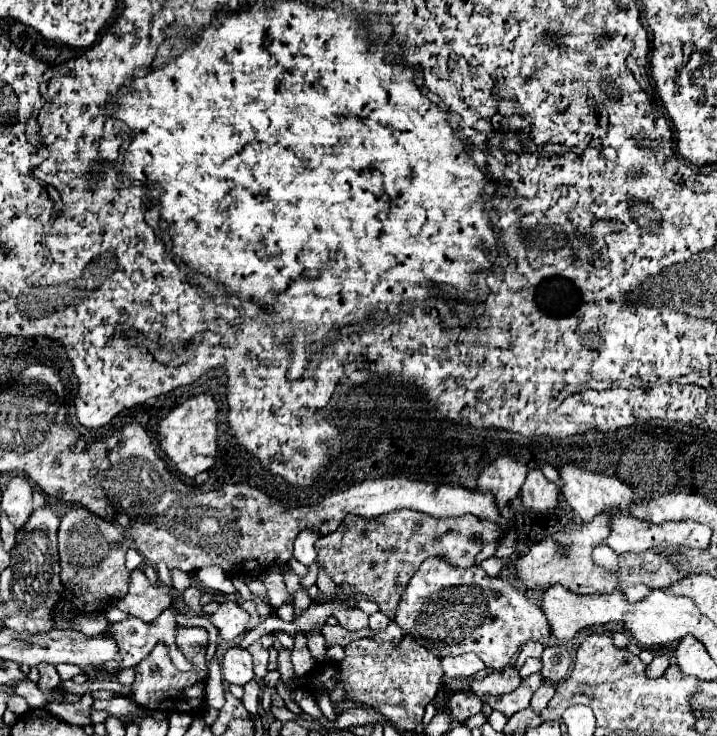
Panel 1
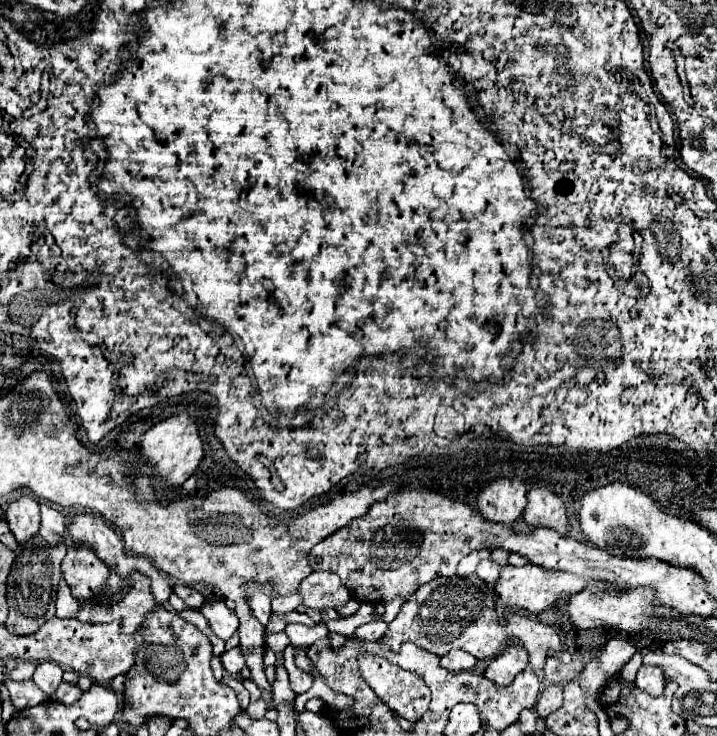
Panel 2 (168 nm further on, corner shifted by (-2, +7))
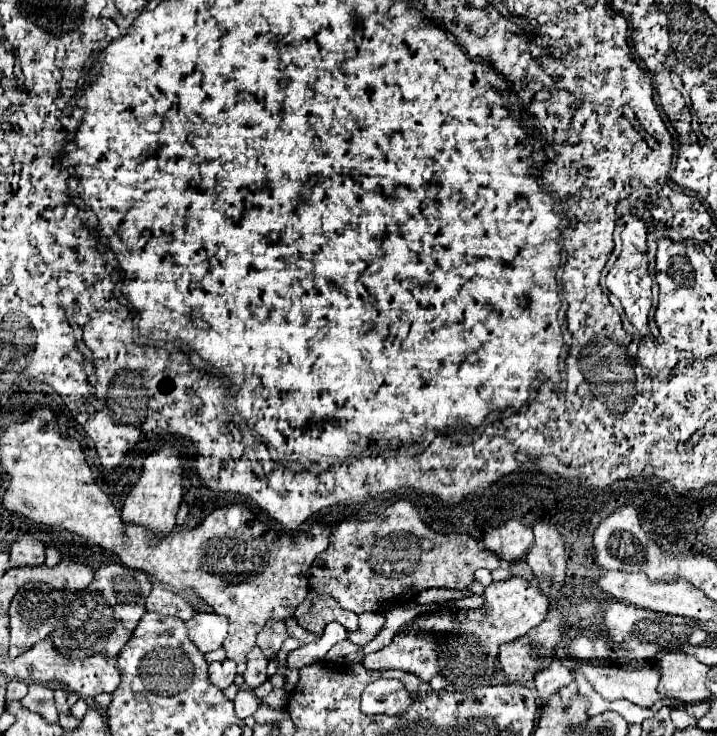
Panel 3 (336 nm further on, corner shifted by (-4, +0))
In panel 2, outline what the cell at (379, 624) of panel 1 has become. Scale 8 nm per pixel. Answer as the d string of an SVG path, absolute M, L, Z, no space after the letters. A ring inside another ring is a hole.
M371 620L371 622L367 622L367 624L363 624L363 626L359 626L357 630L355 630L355 636L357 638L361 638L361 640L381 640L383 638L383 634L385 634L385 630L387 630L387 622L385 620Z

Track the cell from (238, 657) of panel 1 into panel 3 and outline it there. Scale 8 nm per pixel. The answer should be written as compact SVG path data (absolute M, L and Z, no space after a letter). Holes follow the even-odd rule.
M229 659L227 661L211 663L209 665L209 677L211 677L211 683L217 689L225 691L233 683L233 679L235 679L235 663L229 661Z

